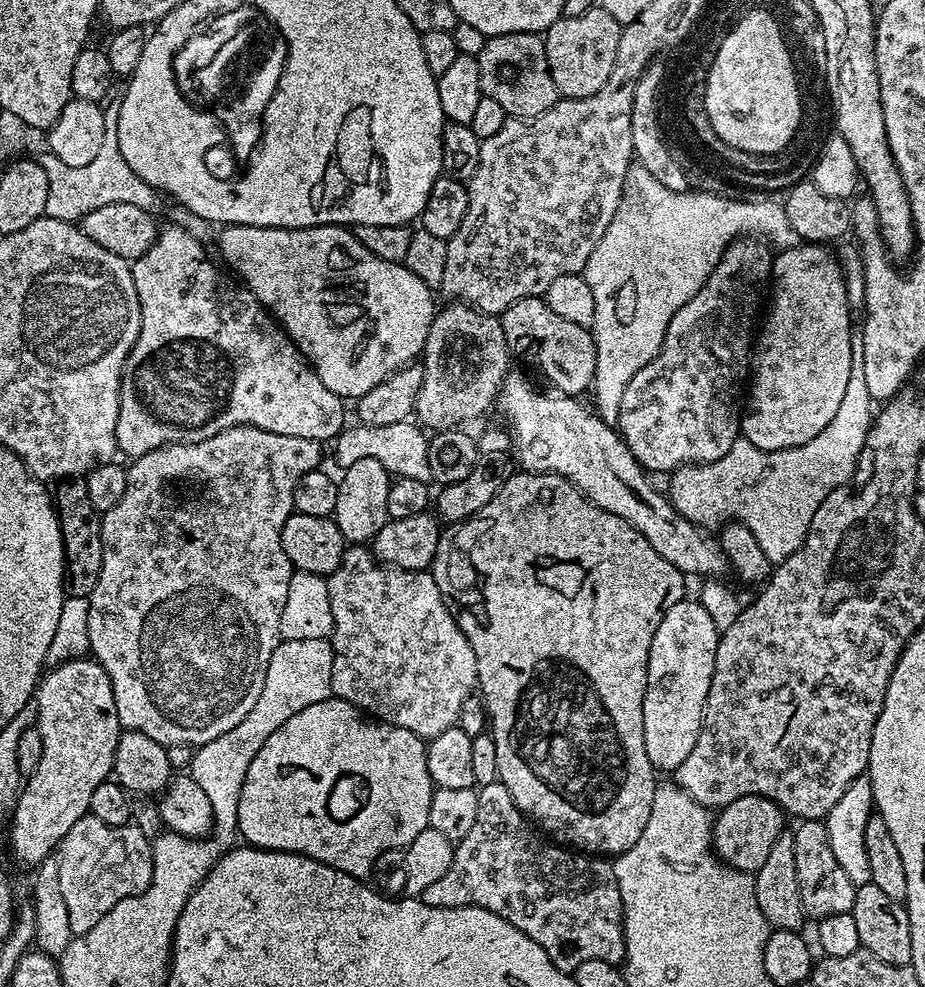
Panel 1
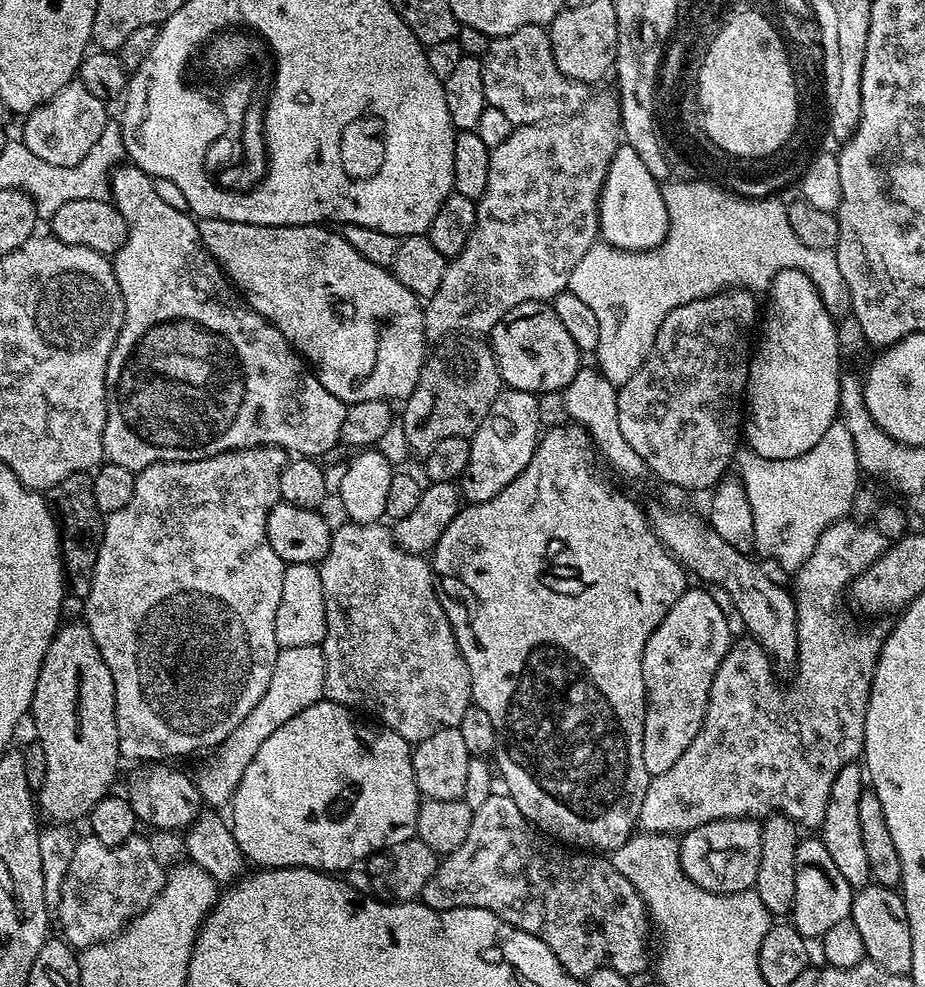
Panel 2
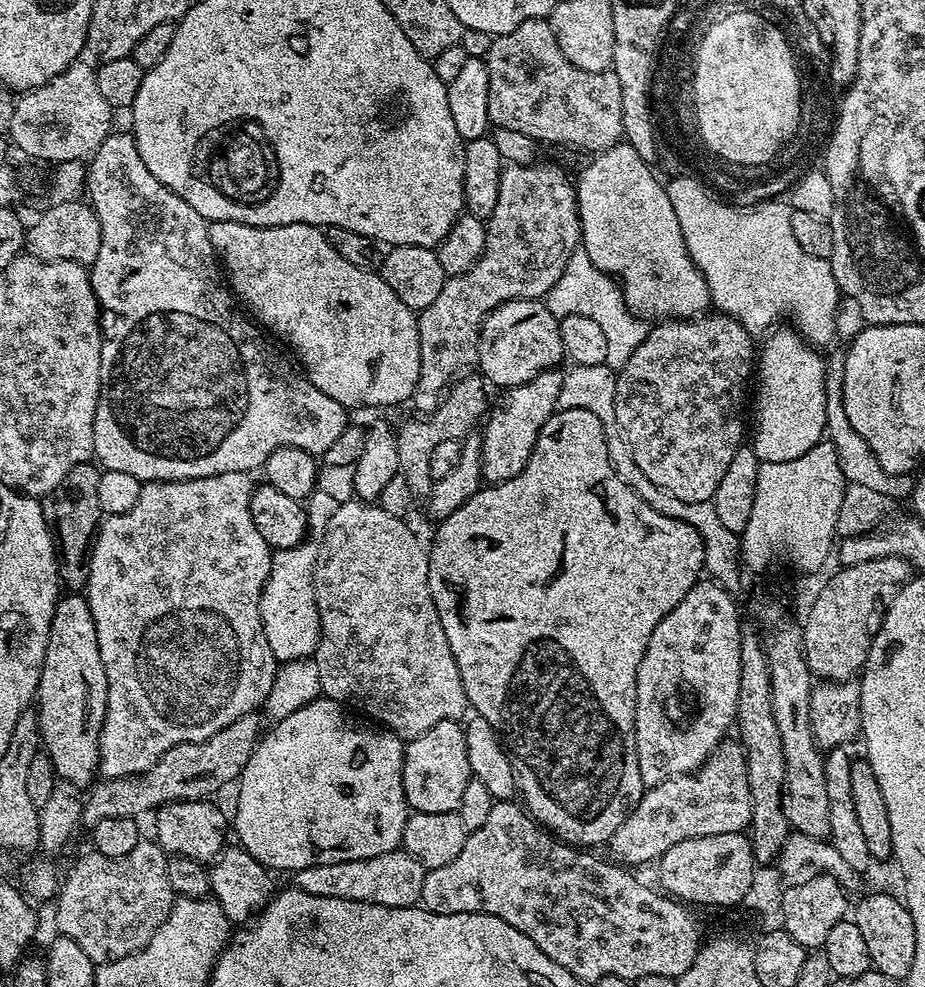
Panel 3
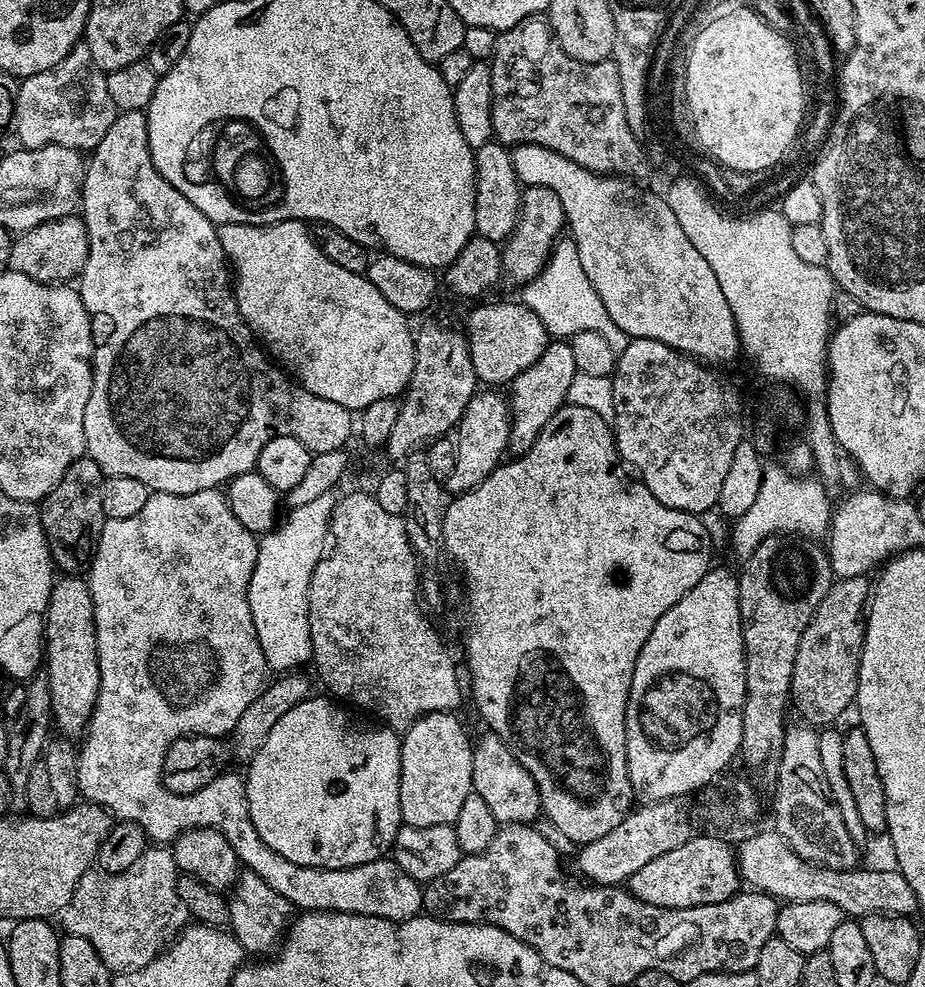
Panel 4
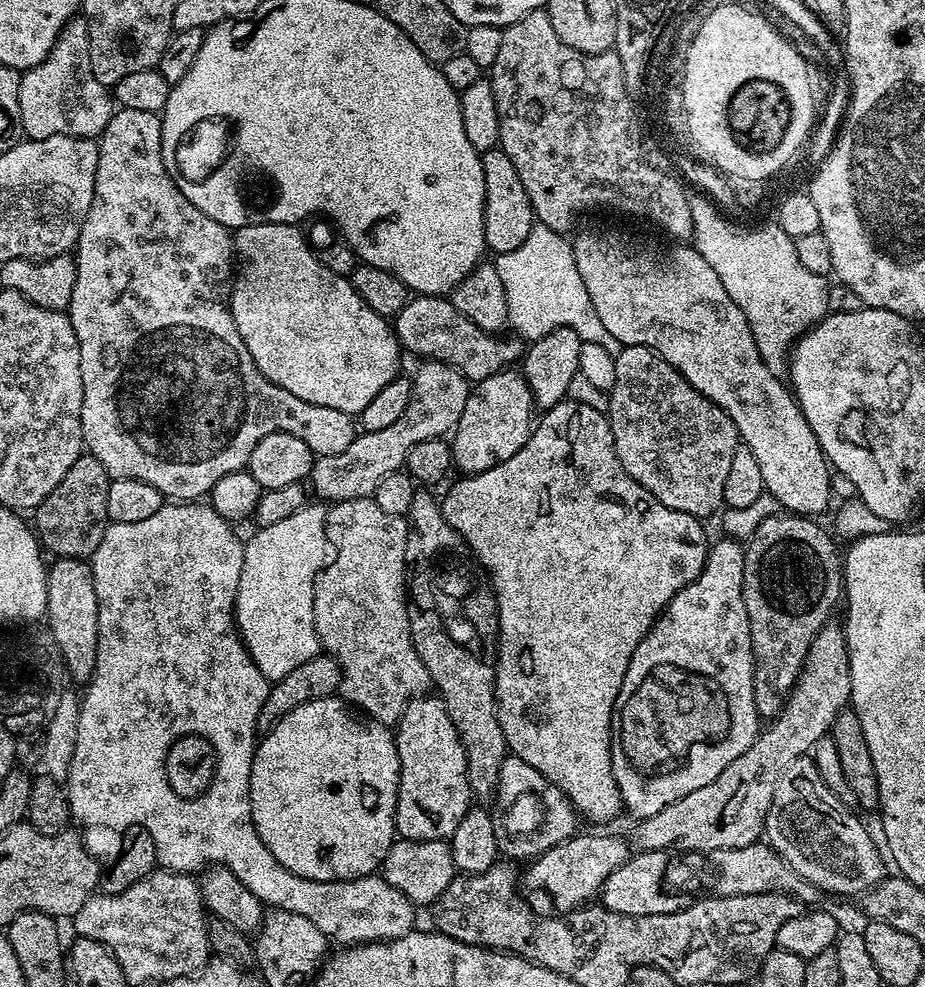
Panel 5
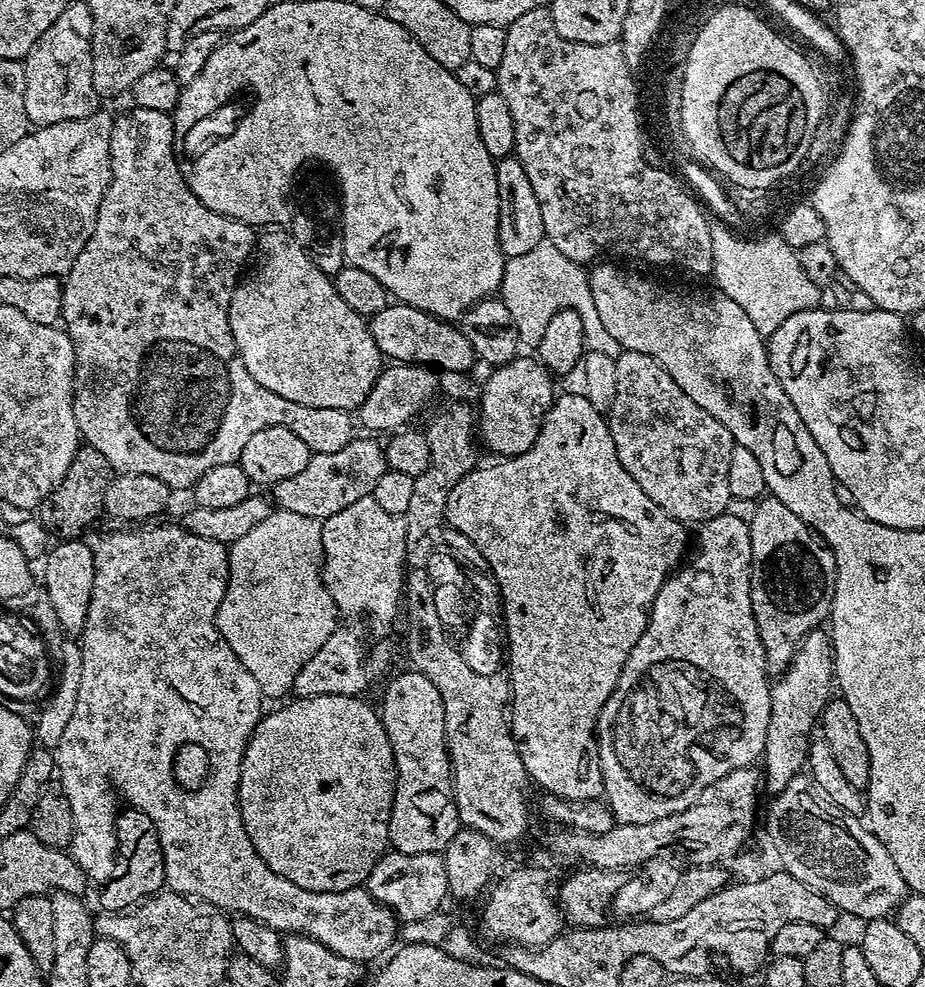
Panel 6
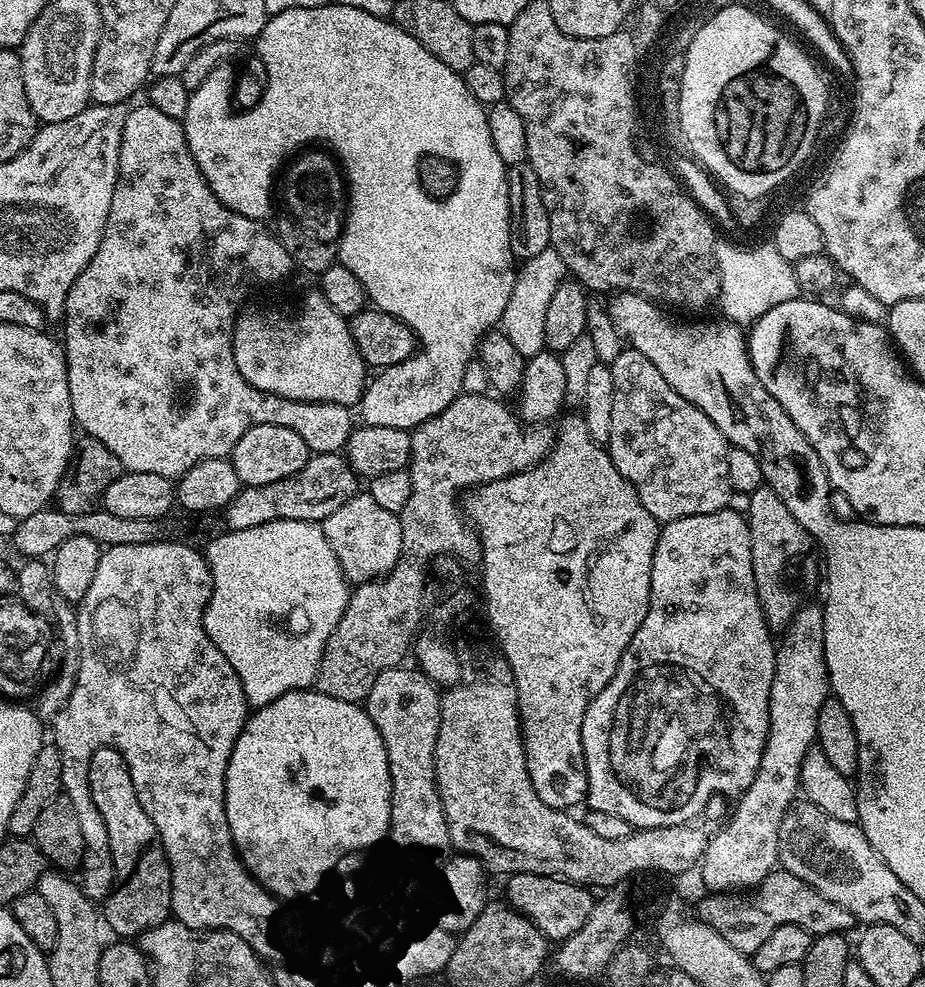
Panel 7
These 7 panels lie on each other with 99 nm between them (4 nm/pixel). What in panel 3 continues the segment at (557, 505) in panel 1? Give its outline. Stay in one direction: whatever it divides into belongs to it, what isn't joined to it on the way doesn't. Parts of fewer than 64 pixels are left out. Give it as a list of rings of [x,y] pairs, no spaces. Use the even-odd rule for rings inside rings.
[[[564,408],[553,412],[551,418],[546,422],[546,426],[542,426],[542,430],[538,434],[538,442],[534,442],[534,450],[530,454],[522,474],[518,474],[501,484],[488,484],[481,487],[480,491],[475,492],[466,503],[458,506],[458,510],[454,510],[454,514],[450,514],[445,520],[439,521],[437,528],[440,529],[436,532],[436,541],[433,542],[432,548],[430,544],[430,551],[428,552],[430,598],[434,598],[434,606],[438,610],[438,618],[442,622],[442,630],[446,630],[446,638],[450,642],[450,654],[454,654],[454,662],[458,662],[458,674],[462,678],[462,686],[466,690],[466,698],[469,705],[474,709],[475,715],[486,718],[486,722],[490,722],[490,726],[494,726],[494,730],[499,734],[507,751],[512,763],[512,769],[516,775],[516,786],[519,795],[521,797],[524,795],[524,800],[522,799],[523,807],[527,809],[537,824],[543,826],[553,836],[563,840],[566,844],[573,846],[592,846],[588,844],[607,845],[611,841],[614,830],[618,830],[618,826],[622,826],[622,822],[627,818],[628,813],[644,797],[646,791],[646,785],[642,782],[642,774],[638,770],[638,754],[636,753],[636,739],[634,738],[638,666],[646,654],[646,646],[650,642],[650,634],[654,634],[658,622],[662,622],[662,618],[666,618],[666,614],[670,614],[670,610],[674,610],[674,606],[678,606],[678,602],[682,598],[686,598],[688,591],[701,579],[702,573],[705,571],[704,544],[698,534],[698,530],[694,526],[680,521],[678,518],[670,518],[660,514],[657,510],[654,510],[653,506],[644,502],[630,486],[622,482],[622,479],[615,473],[614,466],[611,465],[611,460],[608,457],[606,434],[603,432],[602,422],[598,420],[597,415],[584,409]]]

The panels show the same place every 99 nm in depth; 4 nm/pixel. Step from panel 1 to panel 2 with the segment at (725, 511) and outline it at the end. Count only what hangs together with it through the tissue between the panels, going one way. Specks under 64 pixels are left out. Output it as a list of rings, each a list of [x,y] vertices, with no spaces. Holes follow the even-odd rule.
[[[843,422],[832,424],[830,430],[822,434],[818,446],[806,450],[806,454],[798,454],[798,458],[771,460],[762,458],[751,450],[737,451],[734,472],[740,485],[746,490],[746,498],[750,498],[750,506],[754,510],[758,548],[764,552],[777,552],[780,556],[793,556],[797,565],[804,564],[810,558],[814,546],[818,546],[818,538],[829,526],[845,519],[853,511],[856,493],[862,487],[862,469],[854,454],[854,438],[850,438],[850,430],[846,430]]]

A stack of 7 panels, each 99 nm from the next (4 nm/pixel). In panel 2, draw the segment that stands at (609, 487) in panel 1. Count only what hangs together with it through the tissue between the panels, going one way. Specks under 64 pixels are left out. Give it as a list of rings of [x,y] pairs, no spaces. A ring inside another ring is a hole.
[[[664,502],[647,505],[648,524],[654,534],[671,552],[685,573],[697,576],[705,585],[717,584],[732,599],[740,620],[749,637],[764,647],[765,653],[781,669],[791,669],[798,654],[798,622],[796,621],[796,602],[791,591],[780,588],[776,580],[771,580],[747,552],[734,550],[730,542],[722,542],[713,528],[708,527],[689,510],[677,510]]]

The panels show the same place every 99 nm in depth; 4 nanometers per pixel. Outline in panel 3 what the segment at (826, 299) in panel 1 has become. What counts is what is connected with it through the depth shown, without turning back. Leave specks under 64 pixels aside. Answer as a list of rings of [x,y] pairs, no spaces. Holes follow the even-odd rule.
[[[795,327],[779,328],[767,333],[754,376],[756,425],[750,428],[750,447],[761,464],[794,462],[826,435],[825,357]]]

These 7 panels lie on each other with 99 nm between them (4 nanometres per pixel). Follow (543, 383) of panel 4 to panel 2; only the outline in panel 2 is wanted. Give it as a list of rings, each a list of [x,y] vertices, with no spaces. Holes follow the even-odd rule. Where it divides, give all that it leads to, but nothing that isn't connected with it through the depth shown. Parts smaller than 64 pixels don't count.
[[[505,387],[494,398],[486,418],[482,419],[475,433],[470,437],[470,462],[460,475],[460,495],[468,504],[490,502],[494,494],[502,494],[530,462],[536,449],[536,441],[542,435],[540,428],[540,404],[537,393],[523,392]]]

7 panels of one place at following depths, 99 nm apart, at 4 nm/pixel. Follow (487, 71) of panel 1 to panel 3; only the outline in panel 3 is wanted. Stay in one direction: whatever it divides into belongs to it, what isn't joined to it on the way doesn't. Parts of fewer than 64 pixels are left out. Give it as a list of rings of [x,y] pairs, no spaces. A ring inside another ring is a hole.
[[[541,18],[522,22],[522,26],[514,26],[514,30],[510,30],[510,34],[495,37],[489,44],[492,44],[486,53],[488,69],[490,70],[489,125],[495,126],[497,129],[518,130],[518,134],[537,142],[545,140],[548,144],[573,144],[576,148],[585,148],[588,154],[604,152],[610,146],[621,143],[624,127],[622,126],[622,86],[618,82],[618,74],[614,74],[610,70],[606,72],[578,70],[578,66],[574,66],[570,62],[570,58],[566,58],[566,54],[562,54],[562,50],[558,46],[558,38],[554,38],[554,30],[549,26],[547,19]]]

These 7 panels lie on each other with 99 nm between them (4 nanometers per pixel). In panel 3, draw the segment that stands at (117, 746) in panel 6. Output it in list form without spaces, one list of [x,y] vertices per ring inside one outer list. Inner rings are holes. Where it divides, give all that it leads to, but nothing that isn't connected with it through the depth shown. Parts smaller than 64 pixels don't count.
[[[227,472],[214,474],[193,480],[153,480],[145,483],[138,494],[138,503],[126,514],[109,516],[101,523],[87,561],[90,566],[90,578],[86,589],[86,599],[90,614],[94,614],[94,626],[98,634],[98,650],[102,654],[102,666],[106,666],[108,697],[106,714],[100,731],[99,775],[104,778],[113,776],[138,776],[147,770],[166,750],[172,747],[174,740],[168,735],[173,732],[176,738],[189,734],[211,734],[230,726],[242,714],[257,711],[274,686],[278,662],[262,626],[260,599],[270,574],[270,562],[273,549],[269,548],[266,538],[258,534],[254,518],[250,514],[250,498],[254,487],[253,477],[246,472]],[[397,850],[378,854],[369,860],[347,860],[337,864],[319,864],[303,868],[294,873],[295,887],[306,890],[308,894],[318,894],[322,898],[346,898],[361,900],[378,906],[391,908],[411,908],[422,894],[422,882],[426,869],[418,858],[410,853]]]

